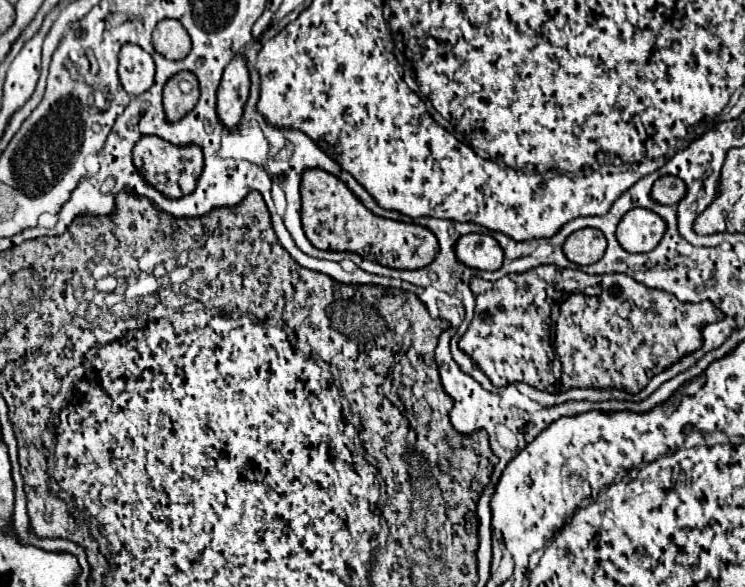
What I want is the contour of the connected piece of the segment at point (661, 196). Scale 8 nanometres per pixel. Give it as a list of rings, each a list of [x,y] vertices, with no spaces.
[[[662,176],[660,180],[656,180],[656,184],[652,188],[652,198],[660,204],[674,206],[684,196],[686,196],[686,184],[684,184],[684,180],[676,178],[676,176]]]

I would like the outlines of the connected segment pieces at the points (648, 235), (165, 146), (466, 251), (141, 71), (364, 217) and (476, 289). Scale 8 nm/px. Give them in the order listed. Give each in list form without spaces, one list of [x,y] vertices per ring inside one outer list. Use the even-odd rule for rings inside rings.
[[[634,208],[624,214],[618,224],[616,238],[620,246],[628,252],[642,254],[650,252],[658,246],[666,232],[666,222],[652,210]]]
[[[142,136],[134,146],[134,166],[146,178],[146,182],[158,188],[164,196],[182,198],[196,188],[196,180],[200,178],[200,172],[204,168],[204,154],[202,154],[202,148],[196,144],[174,146],[160,136]],[[156,174],[164,174],[168,178],[166,184],[160,184],[156,180]]]
[[[466,234],[456,244],[456,256],[462,264],[478,270],[498,270],[504,262],[504,250],[490,234]]]
[[[124,44],[118,58],[118,76],[128,94],[138,96],[154,84],[154,60],[146,50],[136,44]]]
[[[308,168],[300,178],[300,196],[302,196],[302,228],[306,238],[320,250],[336,252],[356,252],[362,258],[378,262],[396,270],[416,270],[428,266],[436,252],[436,236],[418,224],[406,224],[388,220],[372,214],[334,174]]]
[[[554,264],[510,274],[496,282],[472,278],[470,288],[476,296],[476,312],[466,334],[458,340],[458,348],[476,362],[494,386],[524,382],[550,394],[566,392],[570,388],[618,388],[638,394],[652,376],[702,348],[702,328],[724,318],[710,300],[686,304],[670,292],[652,290],[626,274],[590,276]],[[552,318],[556,318],[554,346],[550,338]]]

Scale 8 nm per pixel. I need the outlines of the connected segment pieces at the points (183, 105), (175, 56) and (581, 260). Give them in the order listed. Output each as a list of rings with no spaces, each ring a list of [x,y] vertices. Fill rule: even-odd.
[[[182,70],[182,72],[174,74],[166,82],[166,86],[164,86],[164,112],[166,112],[166,120],[168,122],[176,122],[176,120],[184,118],[196,106],[198,98],[200,98],[198,78],[192,72],[188,72],[188,70]],[[180,80],[188,80],[192,84],[192,90],[188,94],[184,94],[178,88]]]
[[[164,18],[156,24],[152,34],[152,46],[158,54],[166,56],[168,60],[182,60],[188,56],[192,42],[184,26],[174,18]]]
[[[584,228],[568,236],[564,244],[564,254],[570,262],[578,266],[588,266],[598,262],[606,252],[606,238],[596,228]]]

